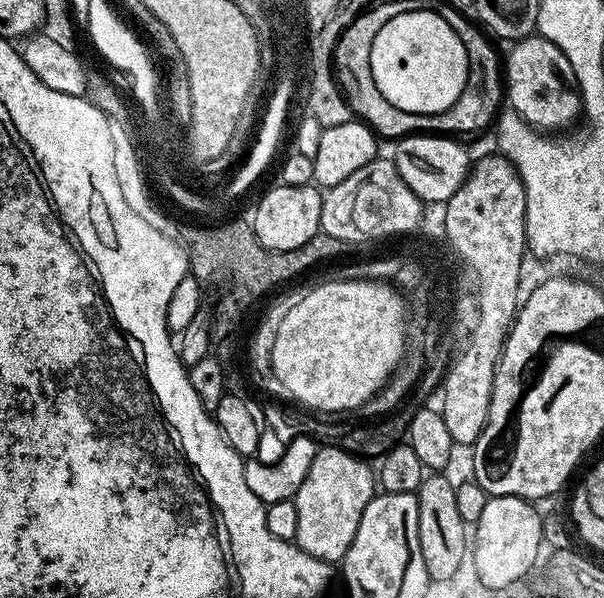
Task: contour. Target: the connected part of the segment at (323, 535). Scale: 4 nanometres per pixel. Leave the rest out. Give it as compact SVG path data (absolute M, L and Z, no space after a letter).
M325 445L317 449L314 464L310 464L310 472L306 472L306 480L294 499L298 508L295 545L311 558L329 564L343 563L354 540L354 532L358 532L358 520L362 520L362 512L374 493L374 470L368 466L371 465L367 461L339 450L337 446Z

